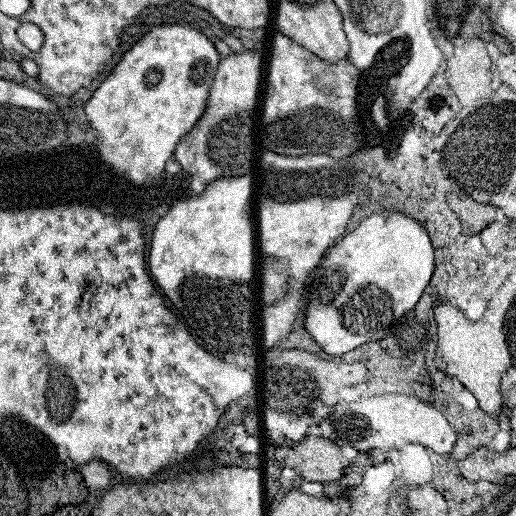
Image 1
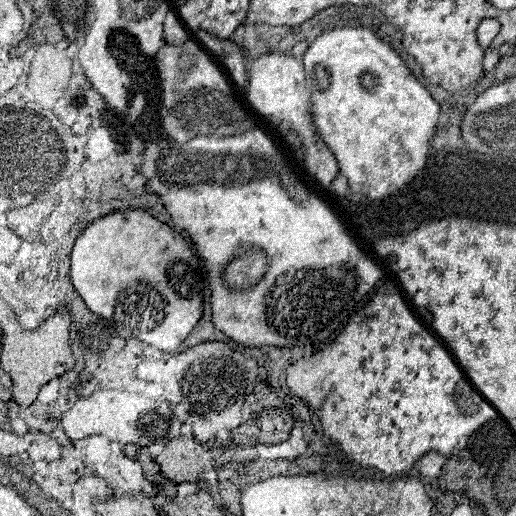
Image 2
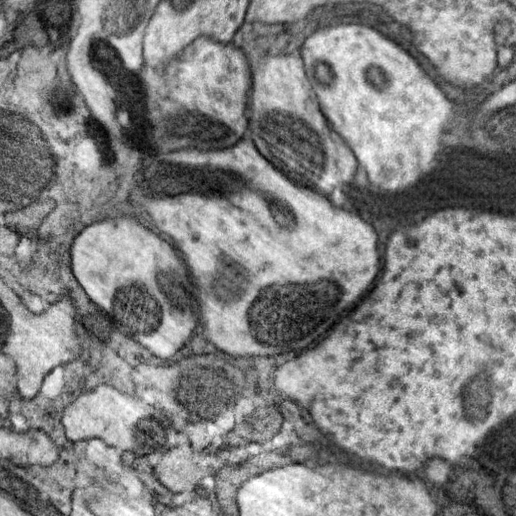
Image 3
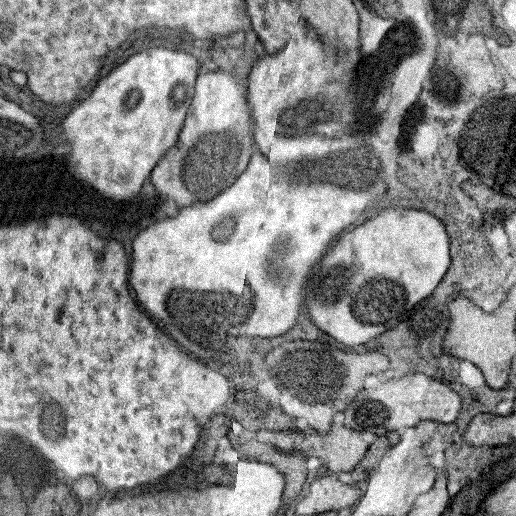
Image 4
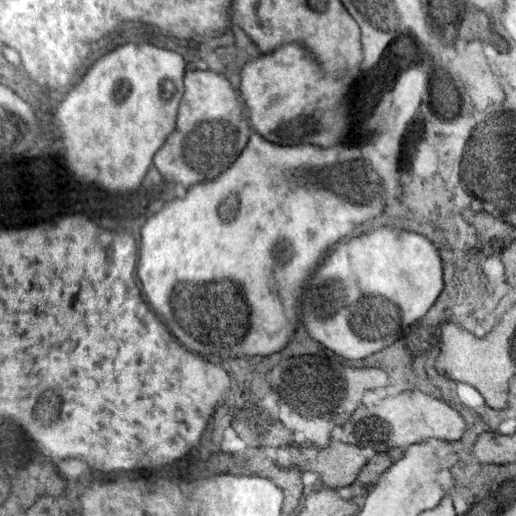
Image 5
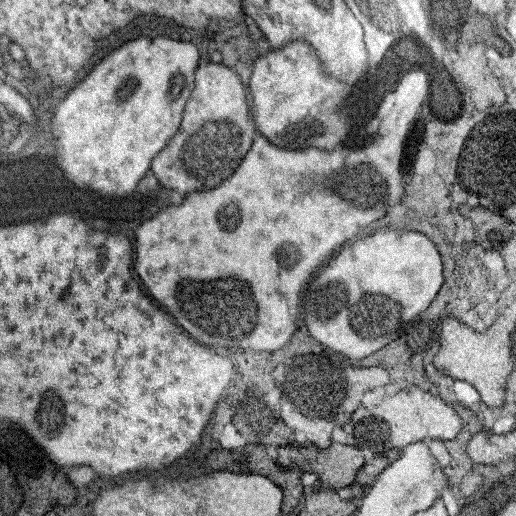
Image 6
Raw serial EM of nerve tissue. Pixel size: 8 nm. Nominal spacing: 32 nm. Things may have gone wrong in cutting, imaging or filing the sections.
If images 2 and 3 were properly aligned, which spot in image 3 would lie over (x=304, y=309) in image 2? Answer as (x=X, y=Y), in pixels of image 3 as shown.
(x=285, y=321)

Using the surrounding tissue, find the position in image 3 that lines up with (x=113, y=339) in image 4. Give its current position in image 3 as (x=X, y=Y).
(x=402, y=319)

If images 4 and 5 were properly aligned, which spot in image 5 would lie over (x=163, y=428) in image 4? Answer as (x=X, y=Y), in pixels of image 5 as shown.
(x=166, y=417)

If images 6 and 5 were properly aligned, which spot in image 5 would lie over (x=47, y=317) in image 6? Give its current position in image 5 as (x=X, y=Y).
(x=56, y=324)

